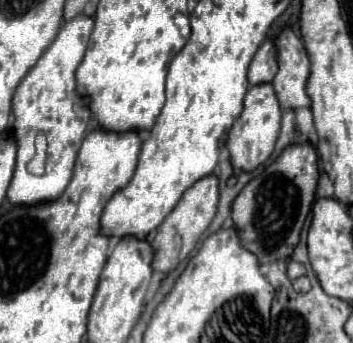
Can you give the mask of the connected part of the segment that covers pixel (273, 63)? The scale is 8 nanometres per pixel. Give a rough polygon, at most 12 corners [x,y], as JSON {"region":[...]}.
{"region":[[273,39],[263,41],[249,65],[249,83],[271,83],[277,73]]}

